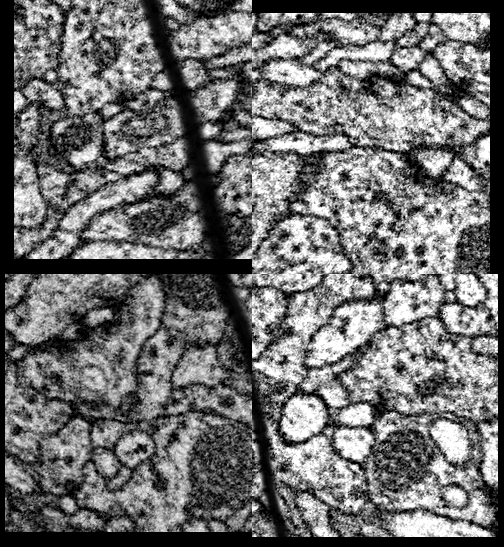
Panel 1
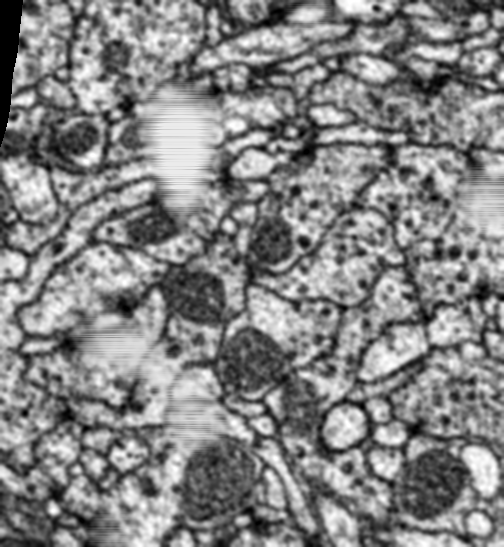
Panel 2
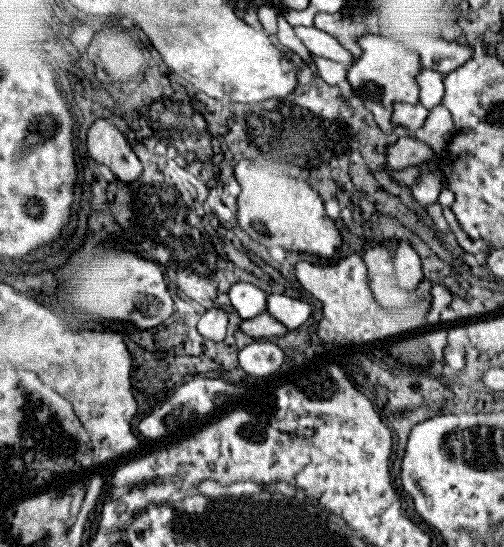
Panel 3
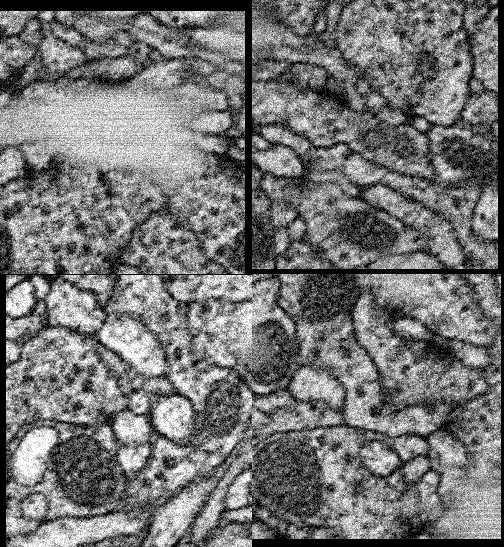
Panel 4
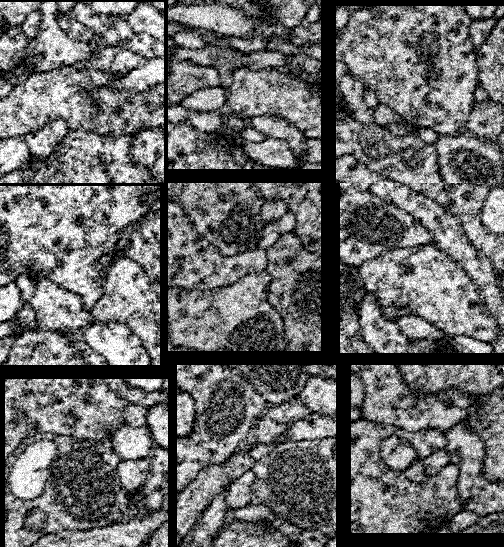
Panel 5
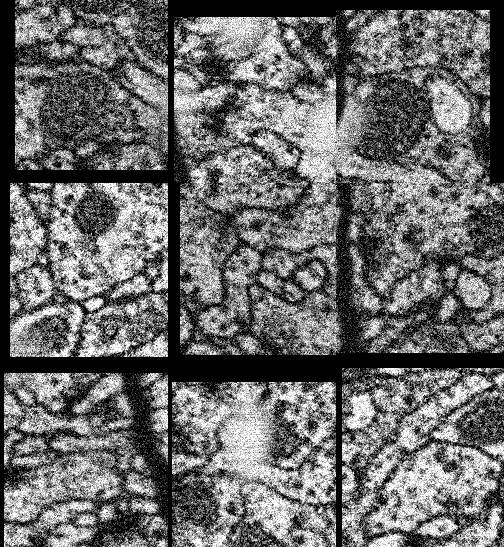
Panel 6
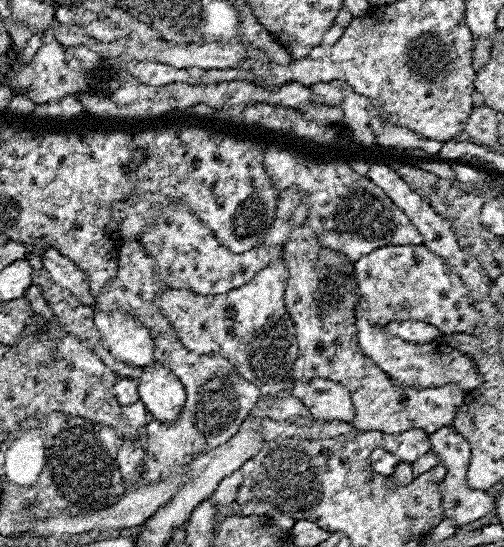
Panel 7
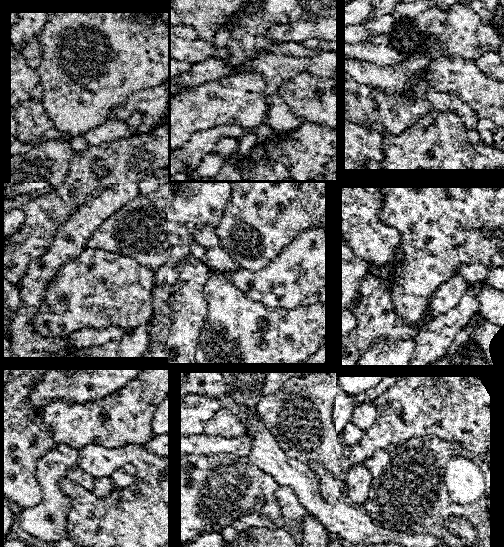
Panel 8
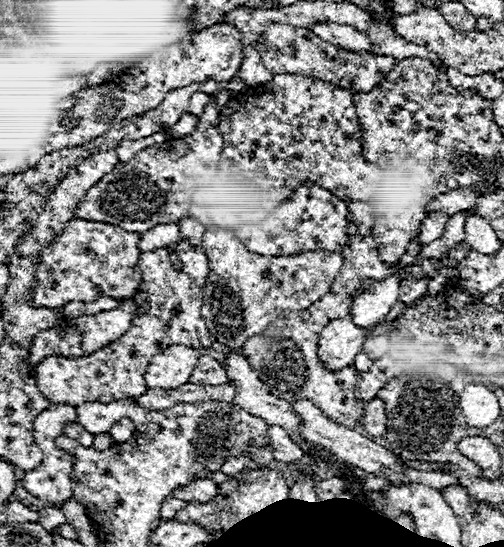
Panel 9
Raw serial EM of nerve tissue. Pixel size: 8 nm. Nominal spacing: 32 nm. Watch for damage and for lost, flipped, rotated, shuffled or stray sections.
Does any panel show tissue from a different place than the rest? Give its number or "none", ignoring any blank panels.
3

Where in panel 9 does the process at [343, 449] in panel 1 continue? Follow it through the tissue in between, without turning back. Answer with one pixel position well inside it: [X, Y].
[374, 414]

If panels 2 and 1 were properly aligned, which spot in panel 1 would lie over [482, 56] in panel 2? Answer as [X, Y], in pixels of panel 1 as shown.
[410, 53]

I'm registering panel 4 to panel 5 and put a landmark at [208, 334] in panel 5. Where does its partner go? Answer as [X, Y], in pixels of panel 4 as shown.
[228, 349]

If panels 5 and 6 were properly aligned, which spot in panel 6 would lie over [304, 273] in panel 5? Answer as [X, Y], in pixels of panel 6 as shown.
[207, 485]

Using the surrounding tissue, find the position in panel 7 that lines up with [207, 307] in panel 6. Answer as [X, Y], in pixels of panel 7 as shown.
[484, 489]

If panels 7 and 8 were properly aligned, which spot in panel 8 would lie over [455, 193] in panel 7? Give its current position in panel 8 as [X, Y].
[51, 196]

